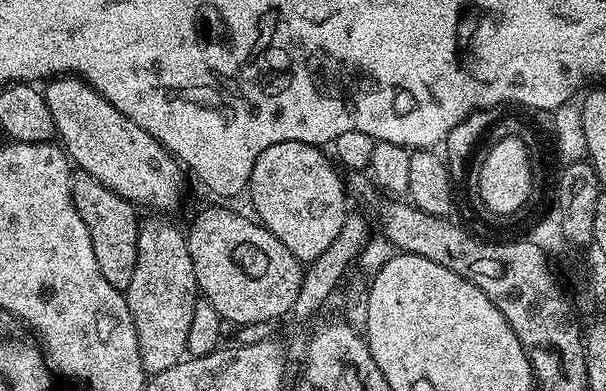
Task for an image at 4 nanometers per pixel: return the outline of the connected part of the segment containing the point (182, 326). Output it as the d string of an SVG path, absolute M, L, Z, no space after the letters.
M150 216L150 218L141 223L138 227L138 255L136 256L136 272L132 272L132 284L128 284L128 288L124 291L126 303L128 304L128 312L134 321L136 336L138 337L138 347L140 348L140 360L144 364L147 375L154 375L164 372L165 369L172 368L173 365L183 360L186 354L186 345L188 344L188 327L192 325L192 308L196 301L196 295L199 293L198 281L196 280L196 272L192 268L192 256L190 249L186 243L186 234L183 231L178 231L170 222L165 222L165 217Z

